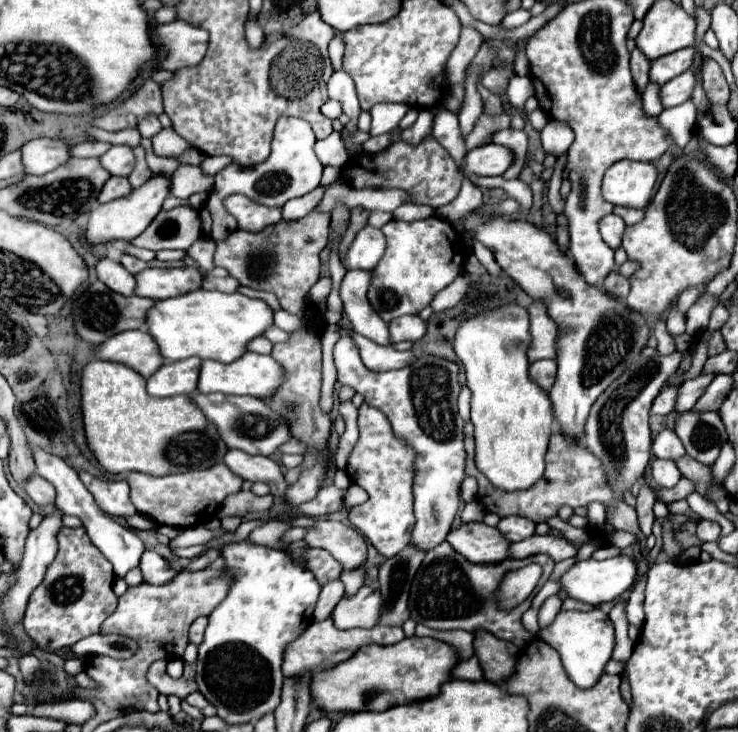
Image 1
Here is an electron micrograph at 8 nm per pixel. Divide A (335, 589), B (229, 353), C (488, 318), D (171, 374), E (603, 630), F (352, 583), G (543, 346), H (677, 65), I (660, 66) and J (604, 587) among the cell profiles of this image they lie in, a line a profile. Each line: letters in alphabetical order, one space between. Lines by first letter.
A
B
C
D
E
F
G
H I
J

